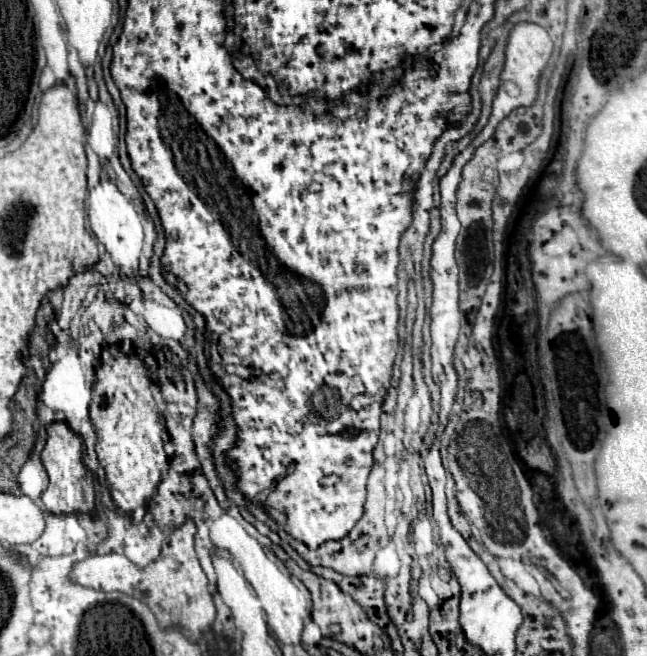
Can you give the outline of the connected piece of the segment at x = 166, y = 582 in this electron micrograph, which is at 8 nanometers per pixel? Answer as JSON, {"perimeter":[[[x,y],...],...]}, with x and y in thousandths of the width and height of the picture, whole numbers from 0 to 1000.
{"perimeter":[[[287,790],[284,799],[253,823],[247,851],[238,854],[232,863],[207,863],[207,857],[195,857],[195,848],[189,845],[139,848],[111,866],[111,884],[145,899],[182,899],[198,909],[207,909],[238,933],[250,957],[278,954],[294,976],[306,976],[309,966],[331,948],[334,927],[321,902],[318,875],[312,872],[300,841],[300,817],[303,799],[297,796],[297,790]]]}

